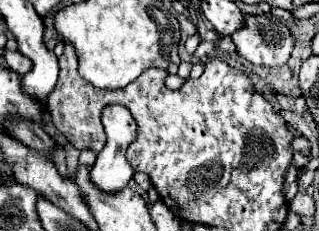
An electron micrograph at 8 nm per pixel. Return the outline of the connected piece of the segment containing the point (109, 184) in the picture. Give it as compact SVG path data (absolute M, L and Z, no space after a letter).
M106 105L102 111L102 125L106 131L106 145L96 157L96 163L90 171L90 179L102 191L120 191L122 187L128 185L128 181L134 175L134 171L126 159L126 149L132 143L132 139L136 137L136 121L124 105Z

